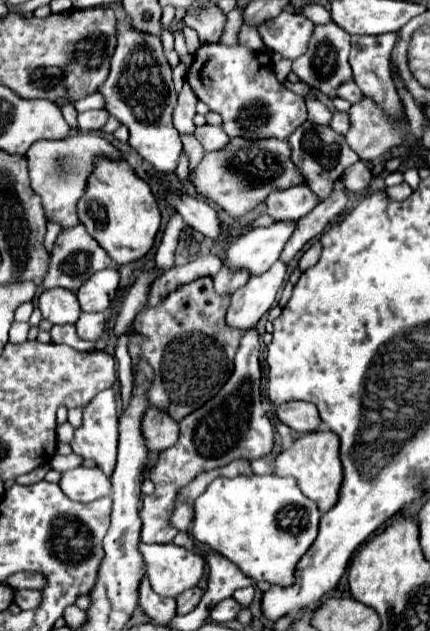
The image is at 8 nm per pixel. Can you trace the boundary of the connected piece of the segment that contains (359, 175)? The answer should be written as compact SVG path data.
M357 161L355 165L351 165L345 175L345 183L349 185L351 193L363 191L369 185L369 181L371 181L371 171L363 161Z

